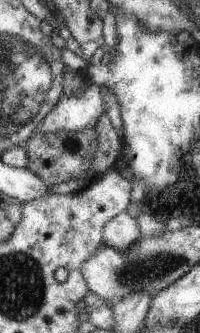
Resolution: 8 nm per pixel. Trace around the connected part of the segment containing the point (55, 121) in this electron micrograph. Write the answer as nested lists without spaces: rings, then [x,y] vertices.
[[[91,84],[78,94],[62,95],[52,110],[35,126],[33,133],[76,132],[92,128],[104,111],[99,88]]]

